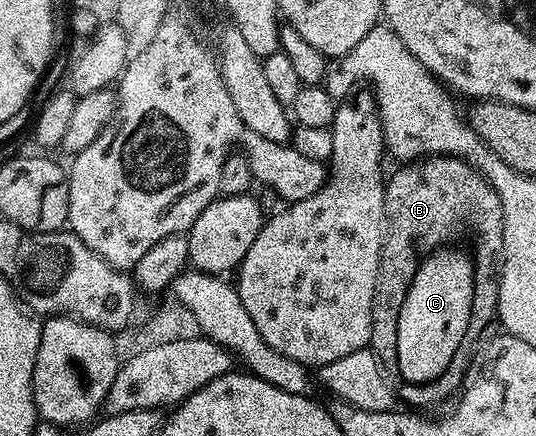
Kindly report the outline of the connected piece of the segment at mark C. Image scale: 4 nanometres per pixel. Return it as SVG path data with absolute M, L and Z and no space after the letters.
M441 248L438 252L433 252L421 265L417 268L417 273L411 276L409 289L405 292L405 299L399 305L399 322L397 329L399 330L399 346L397 347L397 362L395 371L402 377L400 378L406 384L430 384L431 381L437 380L445 372L450 371L454 367L453 359L457 356L457 351L461 348L461 343L465 340L469 328L473 324L473 295L475 294L475 278L473 277L473 257L468 251L460 252L457 248Z

